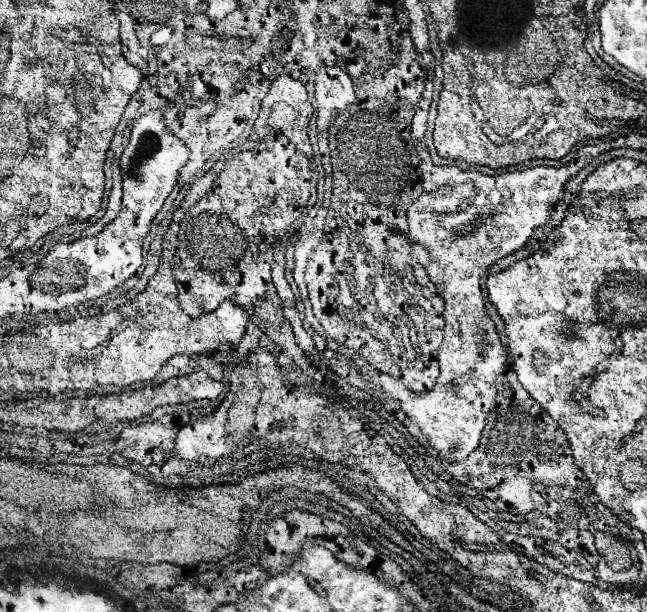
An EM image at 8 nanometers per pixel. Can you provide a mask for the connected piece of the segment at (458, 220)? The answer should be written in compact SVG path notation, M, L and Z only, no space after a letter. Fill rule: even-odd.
M622 142L588 146L582 150L586 152L584 156L578 150L576 160L566 166L538 166L498 176L462 172L456 166L434 166L428 152L422 154L424 192L408 208L410 246L412 256L418 250L422 252L418 262L426 268L420 266L420 288L428 288L428 332L442 332L442 344L438 348L436 386L430 394L414 396L404 404L404 412L416 416L418 428L428 436L436 452L446 454L452 462L462 462L478 448L486 416L496 404L496 380L506 372L506 352L492 318L486 314L480 278L488 272L492 260L524 248L532 232L550 222L550 212L562 200L570 178L596 156L620 146ZM456 346L460 348L458 352L454 350Z

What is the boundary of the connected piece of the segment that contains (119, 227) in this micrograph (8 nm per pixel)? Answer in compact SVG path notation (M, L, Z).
M150 110L148 114L144 114L132 128L132 138L130 138L130 144L128 148L124 150L122 158L120 158L120 168L122 168L122 184L124 184L124 198L122 198L122 210L120 214L110 222L112 228L106 228L106 232L126 232L130 234L130 218L134 218L134 234L138 234L140 230L146 228L148 232L148 226L150 222L154 220L154 216L162 210L162 204L164 200L168 198L168 194L172 192L172 188L176 186L178 182L178 176L180 176L180 168L188 162L188 156L190 156L190 150L188 146L176 138L176 134L172 134L164 122L164 116L160 110Z

